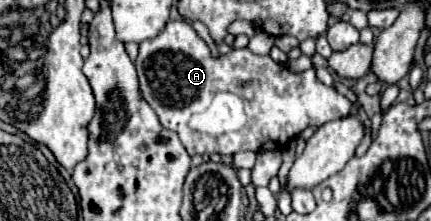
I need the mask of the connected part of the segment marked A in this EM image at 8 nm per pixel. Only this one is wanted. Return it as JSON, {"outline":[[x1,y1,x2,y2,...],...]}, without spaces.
{"outline":[[169,20,159,36,141,42,135,66,145,102,155,110,159,122,167,130,179,134,185,150,191,156,213,152,231,156,243,150,285,150,285,146,307,126,321,126,329,120,343,118,351,112,353,106,351,100,339,94,335,88,329,88,319,82,313,68,295,74,287,66,273,62,271,56,257,56,249,48,235,48,221,58,213,58,209,46,185,20]]}

